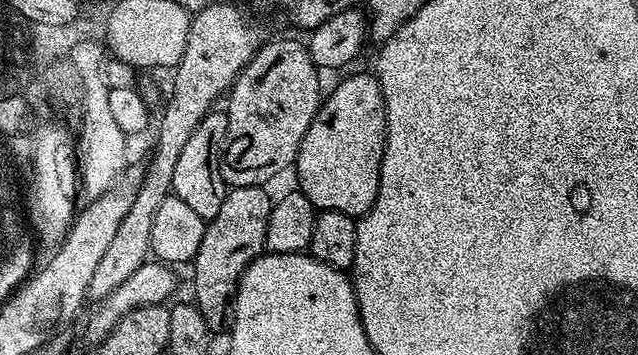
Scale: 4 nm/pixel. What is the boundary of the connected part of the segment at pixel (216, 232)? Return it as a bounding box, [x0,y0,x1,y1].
[193,186,273,332]

